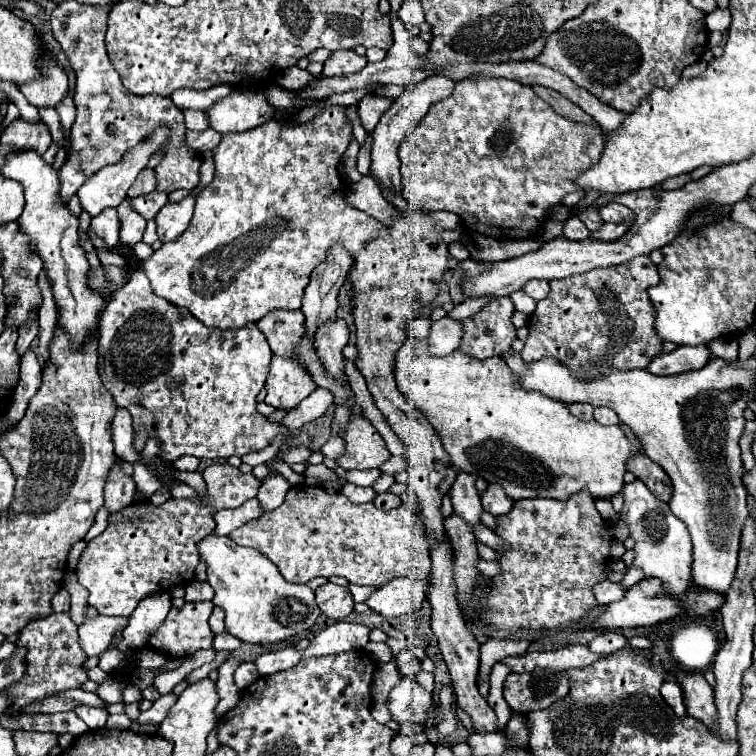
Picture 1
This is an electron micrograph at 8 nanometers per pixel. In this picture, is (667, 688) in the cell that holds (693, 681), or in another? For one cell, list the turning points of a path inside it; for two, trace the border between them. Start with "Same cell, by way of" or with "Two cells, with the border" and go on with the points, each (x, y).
Two cells, with the border (673, 677), (681, 684), (681, 687), (683, 688), (684, 704), (686, 705), (687, 715)

